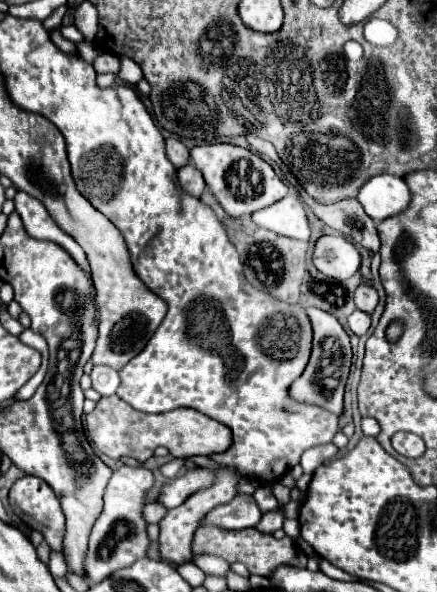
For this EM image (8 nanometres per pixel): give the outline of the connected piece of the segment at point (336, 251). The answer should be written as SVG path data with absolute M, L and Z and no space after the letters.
M322 235L312 253L314 267L332 279L348 279L360 267L360 253L356 247L336 235Z

